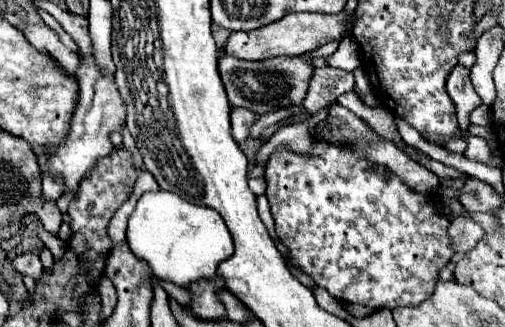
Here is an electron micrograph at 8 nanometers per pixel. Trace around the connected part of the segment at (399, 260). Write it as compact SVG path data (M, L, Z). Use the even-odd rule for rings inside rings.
M325 123L313 127L313 149L309 153L277 147L265 167L265 195L275 217L277 237L287 247L291 265L311 275L319 287L327 289L341 303L361 303L371 309L419 305L433 293L439 271L455 253L447 233L451 219L441 213L435 197L409 189L389 167L369 161L363 149L367 145L365 139L359 139L359 147L333 145L325 135L317 133L323 127Z

